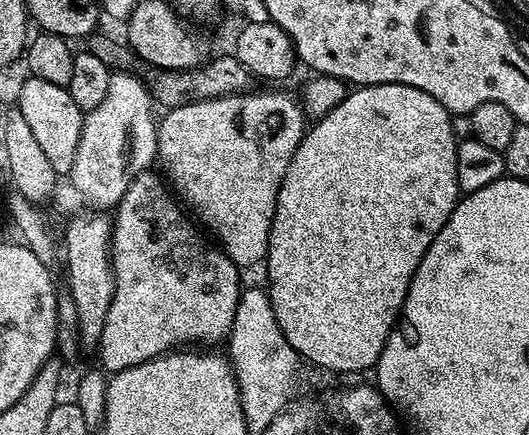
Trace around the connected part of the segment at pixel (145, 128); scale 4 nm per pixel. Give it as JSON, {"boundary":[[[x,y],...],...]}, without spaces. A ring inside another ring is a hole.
{"boundary":[[[125,69],[117,70],[110,77],[110,86],[106,88],[106,97],[92,111],[84,116],[82,125],[82,137],[78,137],[78,154],[74,156],[74,165],[70,182],[76,190],[76,195],[88,209],[105,212],[107,209],[115,208],[126,189],[132,183],[135,175],[141,171],[149,170],[156,159],[156,124],[158,122],[157,112],[152,112],[154,100],[148,91],[145,80],[136,75],[131,75]]]}

